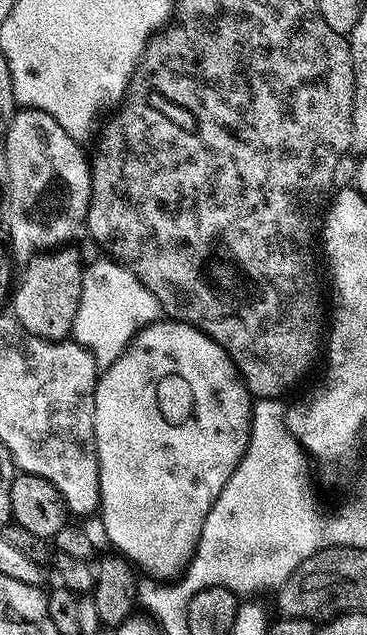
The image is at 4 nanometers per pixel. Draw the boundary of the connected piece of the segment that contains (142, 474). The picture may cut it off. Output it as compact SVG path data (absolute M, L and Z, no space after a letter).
M177 321L149 323L134 336L134 342L126 348L125 353L111 367L105 368L99 374L94 394L94 444L98 454L98 472L100 473L102 527L106 530L111 545L120 554L127 555L135 563L130 562L135 568L143 567L147 576L159 581L173 581L185 571L198 548L200 533L204 529L204 521L208 517L208 513L214 508L214 503L220 497L224 485L228 485L236 465L240 465L240 461L244 457L246 446L250 440L251 410L251 393L243 383L237 369L234 368L230 354L217 341L209 339L199 327L193 327L191 323Z

